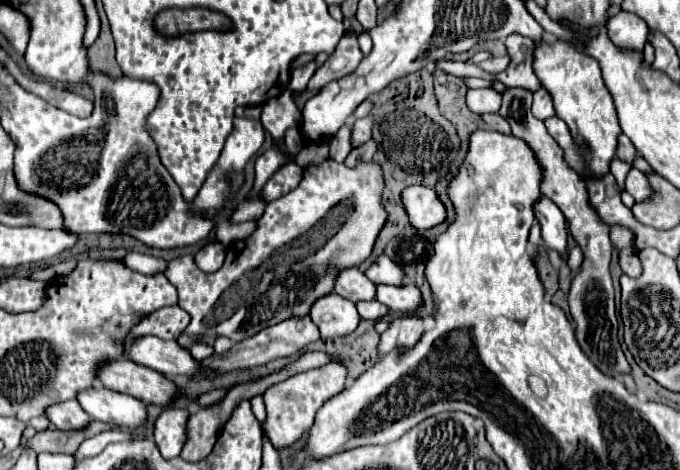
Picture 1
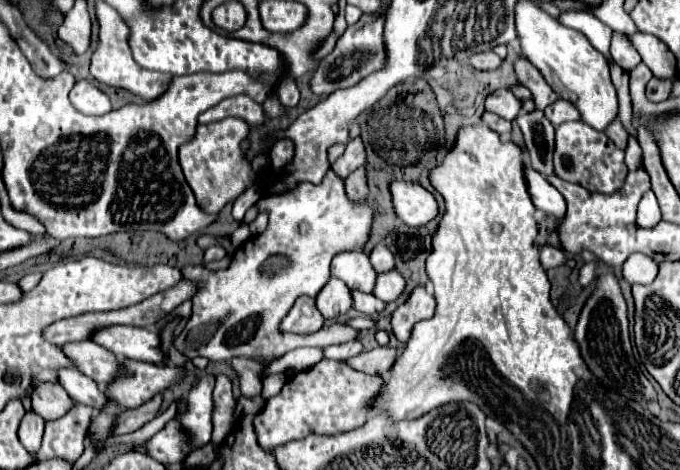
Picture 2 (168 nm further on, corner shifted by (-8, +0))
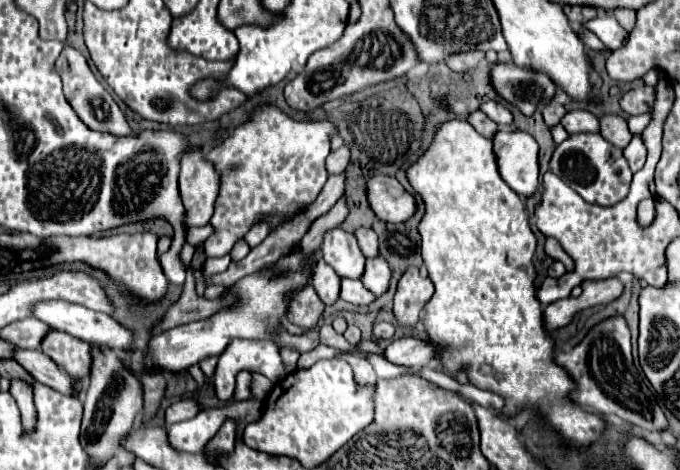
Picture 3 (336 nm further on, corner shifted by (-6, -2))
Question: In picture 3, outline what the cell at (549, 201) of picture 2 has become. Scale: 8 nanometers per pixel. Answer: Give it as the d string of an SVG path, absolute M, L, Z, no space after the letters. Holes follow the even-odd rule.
M504 132L492 138L504 182L522 198L538 192L538 144L526 132Z

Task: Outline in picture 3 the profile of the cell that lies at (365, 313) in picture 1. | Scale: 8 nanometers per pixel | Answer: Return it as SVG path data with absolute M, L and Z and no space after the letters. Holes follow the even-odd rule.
M342 280L342 290L340 290L340 298L346 300L348 304L354 306L368 306L376 300L376 296L372 292L368 292L360 280Z

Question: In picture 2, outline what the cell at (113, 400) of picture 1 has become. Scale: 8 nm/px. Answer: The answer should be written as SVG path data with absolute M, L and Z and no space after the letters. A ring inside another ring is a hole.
M60 368L58 370L58 384L68 392L68 396L74 402L92 406L96 410L100 406L104 406L104 392L96 386L96 382L92 378L84 376L76 368Z

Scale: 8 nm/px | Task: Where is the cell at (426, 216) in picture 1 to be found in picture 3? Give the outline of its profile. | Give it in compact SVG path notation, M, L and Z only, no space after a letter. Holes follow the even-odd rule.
M374 176L368 180L368 202L374 214L384 222L406 222L416 214L416 198L392 176Z

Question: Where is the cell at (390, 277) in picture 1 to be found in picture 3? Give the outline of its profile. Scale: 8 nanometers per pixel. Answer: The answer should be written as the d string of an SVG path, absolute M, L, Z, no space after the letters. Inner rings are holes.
M358 228L356 230L356 238L358 238L358 244L360 244L362 254L366 258L380 256L380 252L378 252L378 238L376 238L376 234L370 228Z

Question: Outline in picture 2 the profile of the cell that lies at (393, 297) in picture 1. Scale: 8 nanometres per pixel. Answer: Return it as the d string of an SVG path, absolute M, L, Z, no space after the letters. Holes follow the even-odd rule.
M388 270L388 272L382 272L378 274L376 278L376 286L374 286L374 296L380 298L382 302L392 302L396 300L402 290L404 290L404 278L400 276L398 270Z

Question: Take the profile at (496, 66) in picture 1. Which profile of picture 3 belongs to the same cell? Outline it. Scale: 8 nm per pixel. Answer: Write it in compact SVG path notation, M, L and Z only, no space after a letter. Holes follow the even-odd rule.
M478 50L472 52L460 52L460 54L452 54L446 58L446 64L454 70L454 72L466 72L468 68L476 68L486 56Z

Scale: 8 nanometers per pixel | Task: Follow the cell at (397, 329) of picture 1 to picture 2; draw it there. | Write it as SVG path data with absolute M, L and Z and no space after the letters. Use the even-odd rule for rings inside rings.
M416 286L416 290L412 290L410 298L392 312L394 336L400 342L406 342L410 338L410 334L412 334L414 324L420 322L420 320L432 318L434 308L436 308L434 296L424 286Z

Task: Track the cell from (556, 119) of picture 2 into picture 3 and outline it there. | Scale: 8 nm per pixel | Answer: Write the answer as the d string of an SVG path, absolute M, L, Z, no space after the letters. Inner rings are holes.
M570 110L560 120L560 124L566 128L568 134L574 134L574 132L598 132L598 128L600 128L598 118L588 110Z

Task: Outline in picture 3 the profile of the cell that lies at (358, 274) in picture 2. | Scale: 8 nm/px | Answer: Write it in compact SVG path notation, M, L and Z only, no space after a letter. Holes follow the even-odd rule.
M342 228L326 232L322 242L322 258L334 268L340 278L362 278L366 258L356 242L354 234L348 234Z

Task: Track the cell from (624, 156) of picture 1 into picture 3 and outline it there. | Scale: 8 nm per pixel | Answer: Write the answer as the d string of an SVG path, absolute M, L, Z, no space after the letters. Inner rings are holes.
M602 116L600 118L600 134L618 148L626 148L632 134L628 122L622 116Z

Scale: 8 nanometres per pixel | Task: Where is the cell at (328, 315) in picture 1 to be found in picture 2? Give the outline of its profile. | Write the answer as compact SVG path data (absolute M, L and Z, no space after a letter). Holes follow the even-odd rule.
M330 278L316 296L316 306L324 318L338 318L346 314L352 308L352 296L348 286L338 278Z

